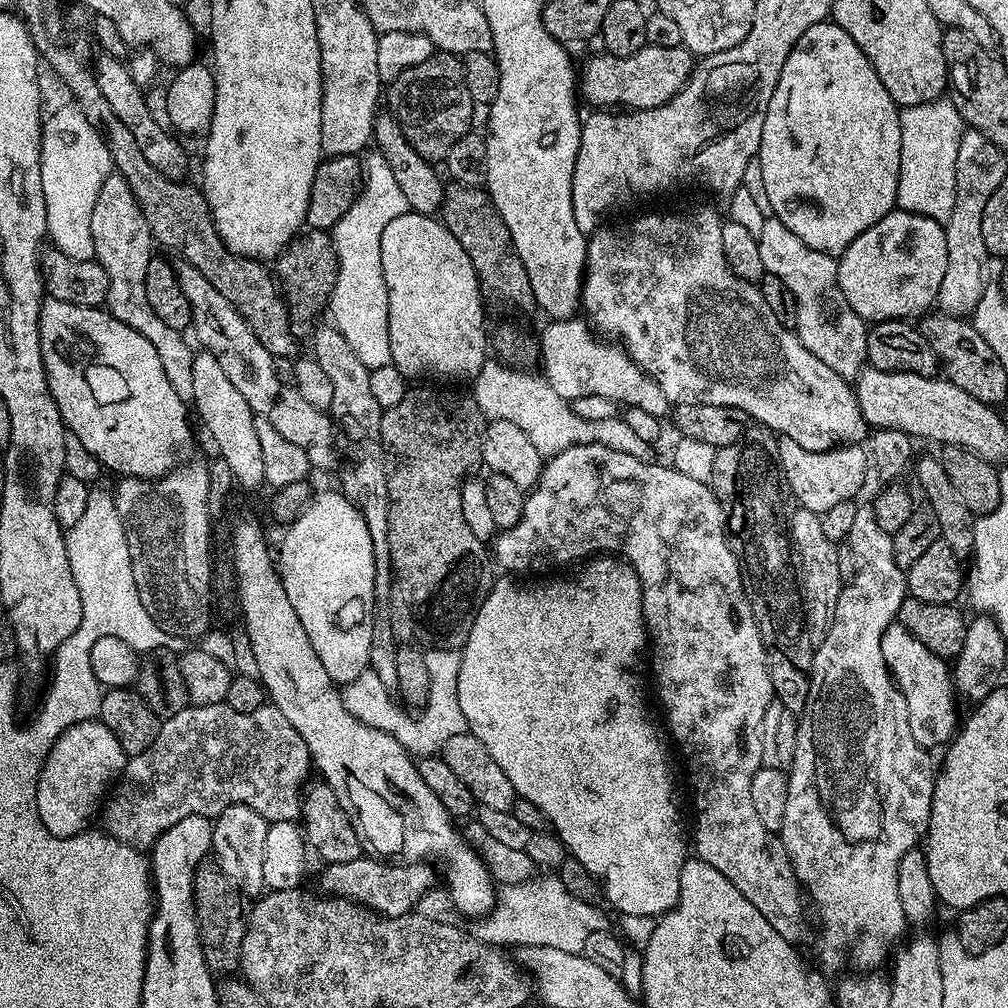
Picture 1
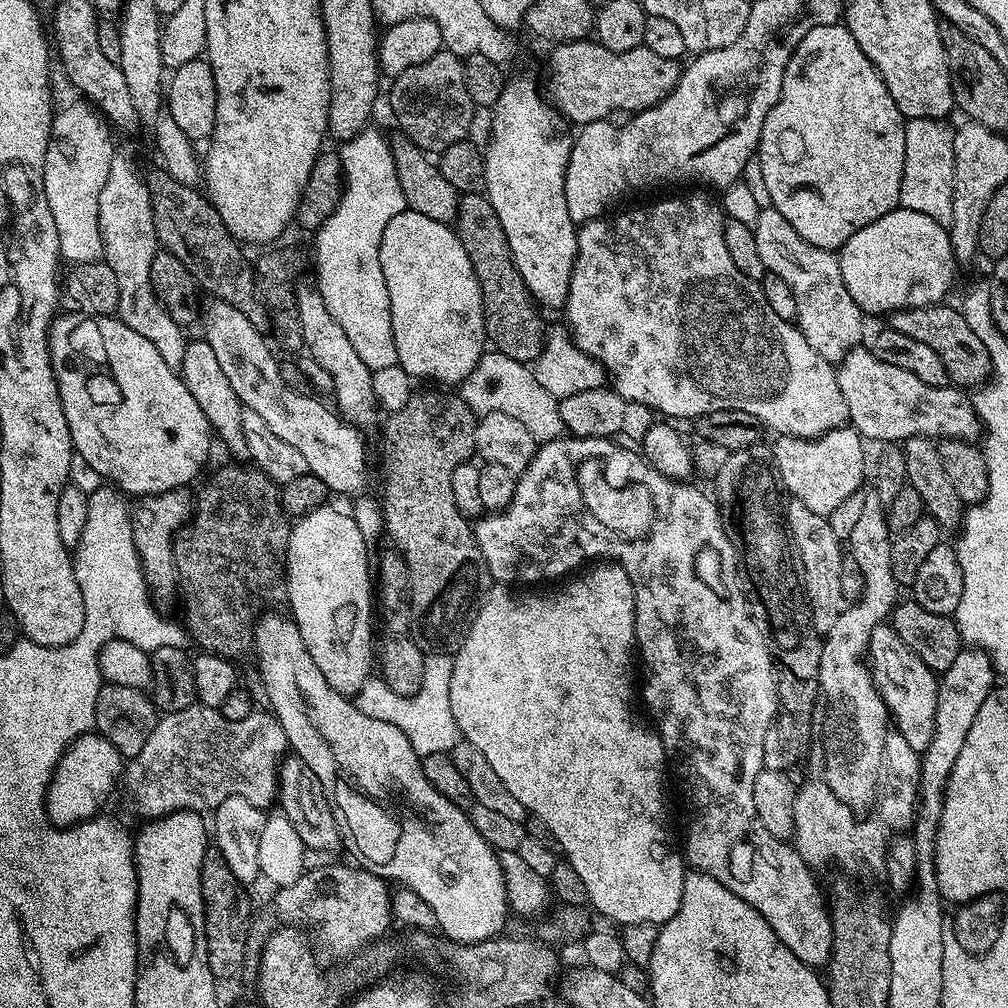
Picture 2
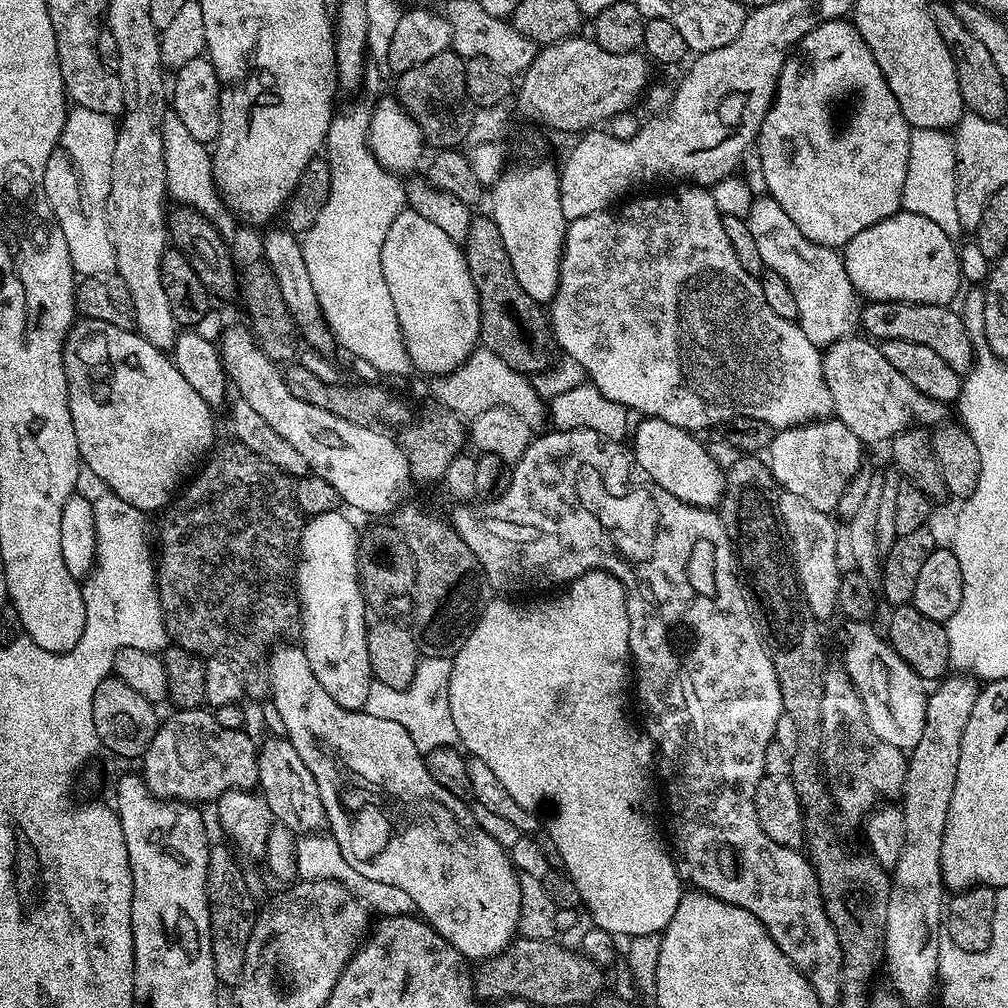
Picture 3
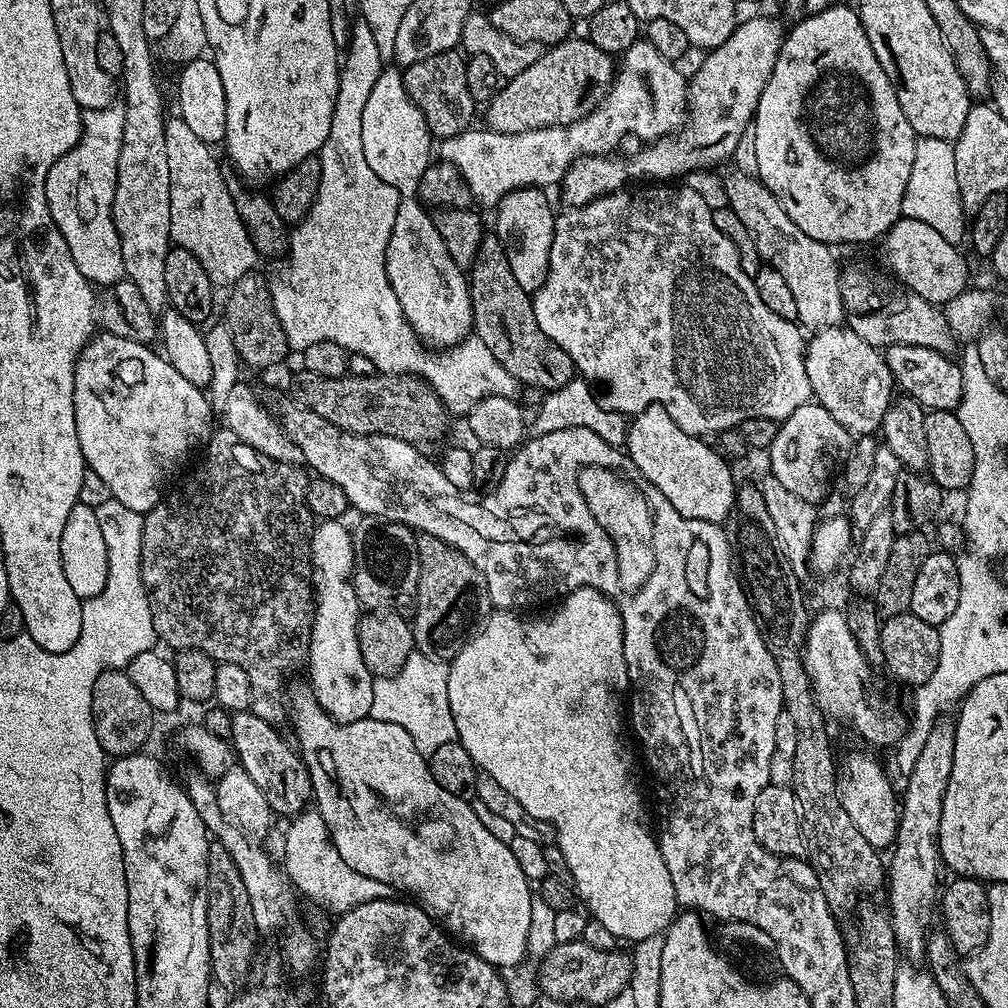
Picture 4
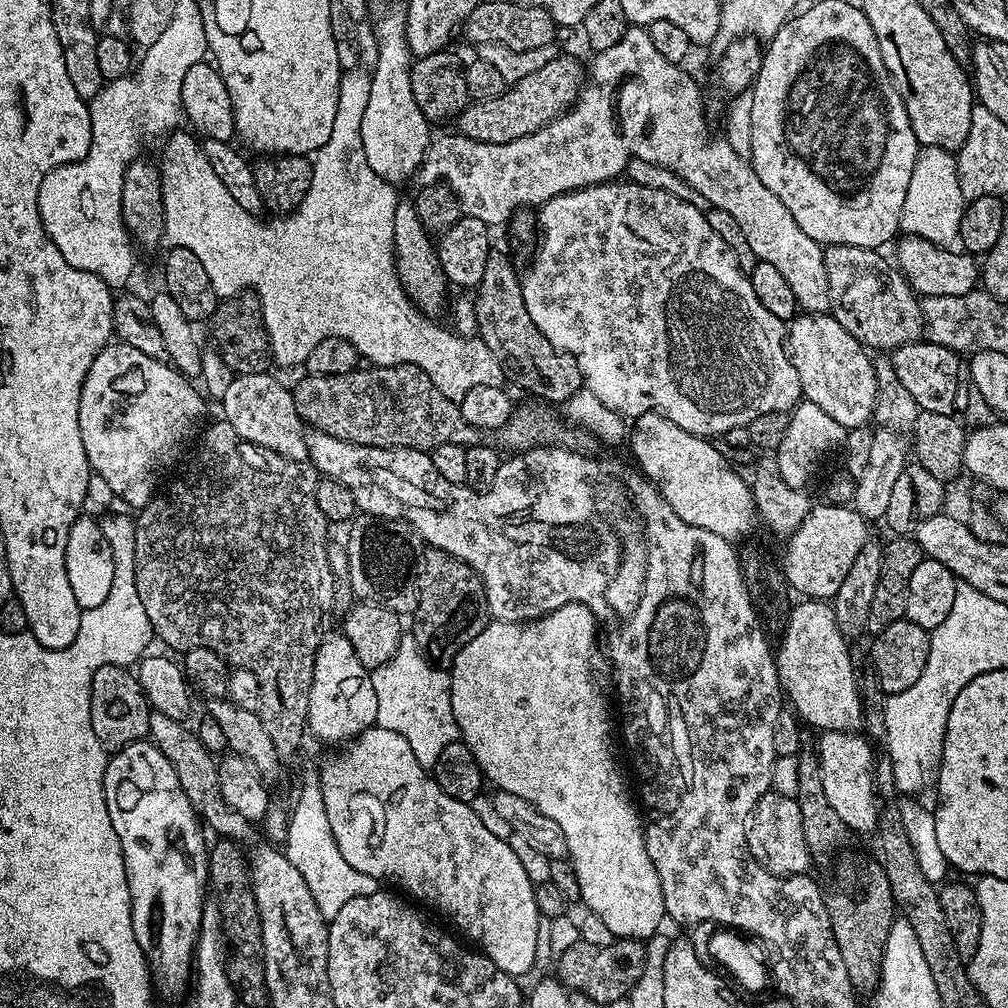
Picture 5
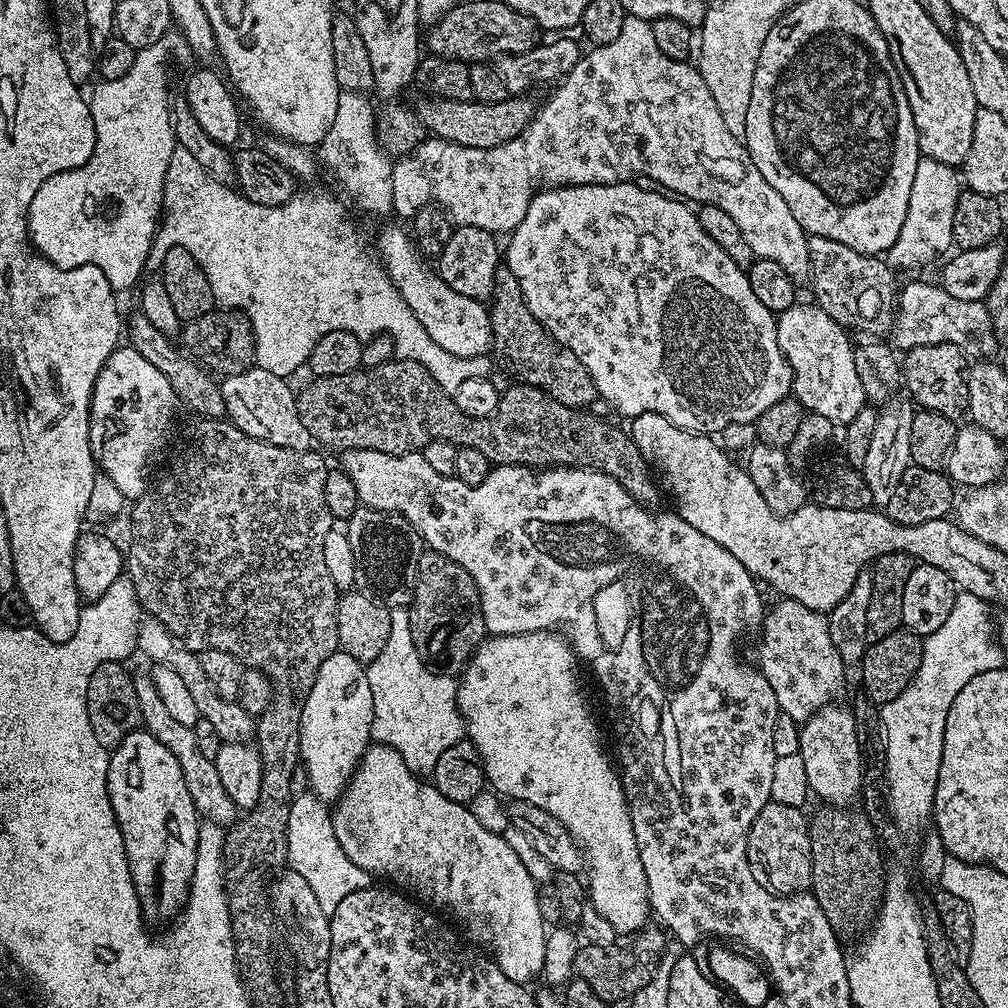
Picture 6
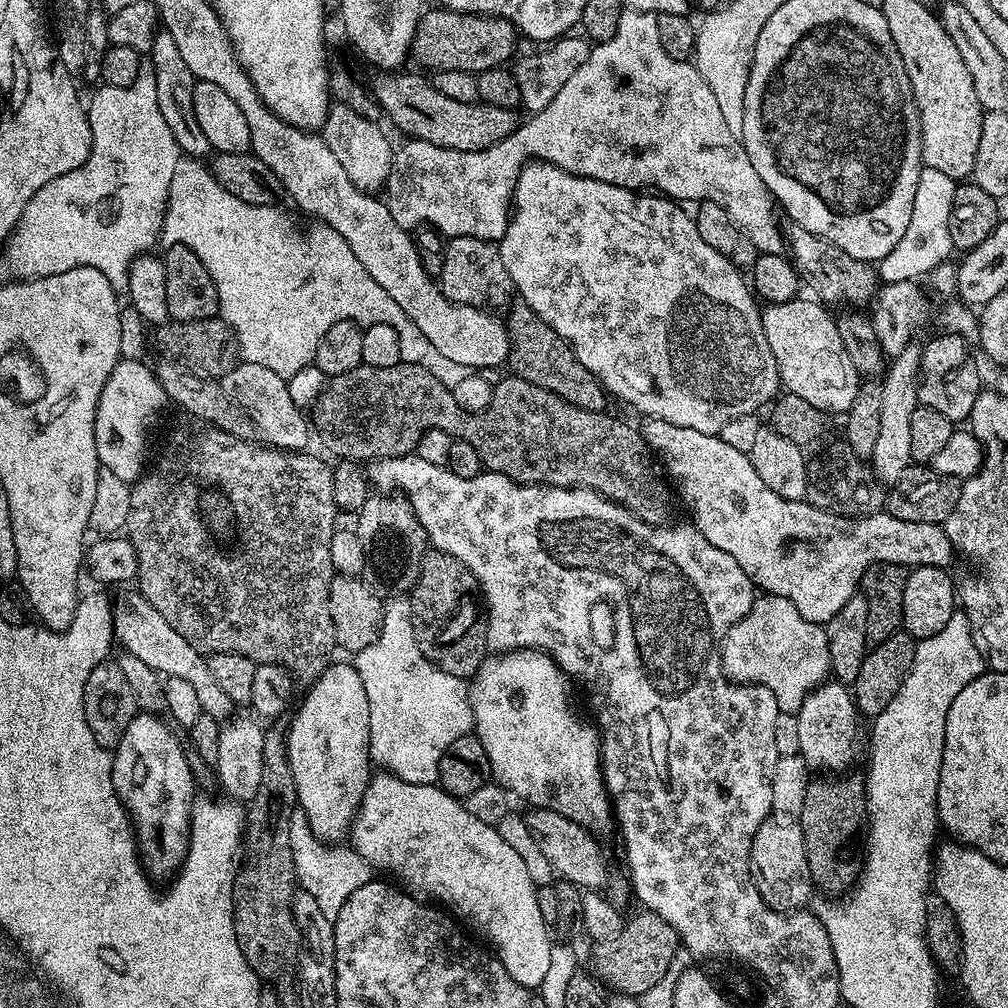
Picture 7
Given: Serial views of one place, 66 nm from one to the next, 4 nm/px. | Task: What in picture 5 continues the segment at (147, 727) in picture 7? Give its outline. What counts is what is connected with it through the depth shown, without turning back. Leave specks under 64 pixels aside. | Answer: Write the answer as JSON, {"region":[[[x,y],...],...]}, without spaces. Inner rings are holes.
{"region":[[[148,738],[111,753],[104,793],[114,834],[118,834],[122,846],[134,938],[138,938],[139,951],[148,959],[155,991],[164,996],[187,993],[204,920],[204,892],[206,896],[209,887],[209,845],[204,844],[202,821],[190,806],[170,758]]]}

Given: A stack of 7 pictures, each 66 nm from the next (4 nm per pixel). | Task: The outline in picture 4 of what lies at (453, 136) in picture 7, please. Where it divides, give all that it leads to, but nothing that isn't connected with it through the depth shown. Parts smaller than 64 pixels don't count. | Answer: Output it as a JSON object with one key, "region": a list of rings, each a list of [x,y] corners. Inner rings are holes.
{"region":[[[569,38],[561,44],[553,44],[545,47],[542,58],[522,74],[511,77],[493,100],[487,101],[488,108],[487,127],[494,132],[502,134],[522,134],[523,132],[536,132],[540,128],[561,128],[567,124],[573,124],[581,120],[586,114],[590,114],[604,101],[605,94],[612,87],[614,79],[614,60],[607,52],[598,50],[587,38]]]}

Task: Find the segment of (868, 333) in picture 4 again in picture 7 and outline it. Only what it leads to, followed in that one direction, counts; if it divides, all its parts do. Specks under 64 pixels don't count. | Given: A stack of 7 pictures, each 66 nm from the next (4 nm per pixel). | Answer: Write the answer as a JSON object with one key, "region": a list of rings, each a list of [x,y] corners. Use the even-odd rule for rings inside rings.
{"region":[[[789,223],[786,228],[786,248],[801,281],[807,287],[809,284],[825,305],[848,303],[844,305],[864,306],[876,296],[878,272],[869,261],[850,258],[850,254],[838,250],[838,246],[834,246],[829,240],[822,239],[818,234],[810,234],[802,226],[794,223]]]}

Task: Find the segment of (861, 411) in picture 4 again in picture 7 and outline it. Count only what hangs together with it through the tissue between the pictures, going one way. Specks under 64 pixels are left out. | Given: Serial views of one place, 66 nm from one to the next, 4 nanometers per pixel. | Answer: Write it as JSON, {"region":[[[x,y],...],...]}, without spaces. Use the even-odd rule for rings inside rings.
{"region":[[[804,299],[769,304],[760,314],[766,342],[770,342],[770,350],[780,371],[780,383],[820,412],[845,414],[860,390],[862,377],[854,362],[850,362],[850,354],[846,354],[833,313],[828,313],[831,311],[815,299]]]}

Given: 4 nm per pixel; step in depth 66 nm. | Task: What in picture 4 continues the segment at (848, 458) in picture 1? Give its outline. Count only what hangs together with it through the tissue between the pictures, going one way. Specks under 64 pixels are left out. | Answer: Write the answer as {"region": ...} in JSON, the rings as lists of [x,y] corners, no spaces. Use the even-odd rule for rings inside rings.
{"region":[[[809,402],[798,406],[794,414],[790,414],[777,427],[774,442],[766,450],[770,475],[778,478],[790,494],[798,494],[806,502],[814,505],[828,492],[828,483],[832,480],[832,471],[841,462],[848,459],[853,446],[853,437],[838,422],[834,422],[834,414],[823,408],[821,404]]]}

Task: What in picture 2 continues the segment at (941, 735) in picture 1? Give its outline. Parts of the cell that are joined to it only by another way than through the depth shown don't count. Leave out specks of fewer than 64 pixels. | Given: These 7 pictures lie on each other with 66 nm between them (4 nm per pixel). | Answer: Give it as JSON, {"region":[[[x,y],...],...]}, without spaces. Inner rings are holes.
{"region":[[[885,622],[874,626],[870,634],[870,642],[866,658],[872,680],[889,710],[896,730],[910,742],[915,752],[923,753],[930,746],[930,738],[934,738],[934,710],[936,709],[937,673],[932,672],[909,648],[902,638],[892,629],[891,623]]]}

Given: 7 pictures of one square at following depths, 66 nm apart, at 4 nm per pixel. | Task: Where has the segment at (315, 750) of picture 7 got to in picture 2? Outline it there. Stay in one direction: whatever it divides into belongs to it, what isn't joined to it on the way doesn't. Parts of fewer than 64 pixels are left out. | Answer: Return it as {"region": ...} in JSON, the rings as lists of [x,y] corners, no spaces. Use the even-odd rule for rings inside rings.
{"region":[[[325,506],[314,510],[308,516],[301,516],[292,524],[292,533],[288,539],[288,557],[284,563],[284,575],[286,577],[286,600],[288,596],[288,604],[292,607],[290,618],[298,626],[298,634],[302,634],[302,642],[306,642],[306,650],[310,650],[310,658],[314,658],[314,662],[318,666],[318,670],[322,670],[322,674],[326,678],[326,682],[330,682],[330,686],[334,686],[334,690],[338,690],[340,696],[356,698],[356,695],[365,691],[365,684],[374,672],[374,644],[372,648],[372,614],[374,618],[374,576],[368,573],[368,559],[370,553],[367,550],[366,542],[363,541],[362,533],[355,525],[355,519],[347,511],[339,512],[333,506]]]}

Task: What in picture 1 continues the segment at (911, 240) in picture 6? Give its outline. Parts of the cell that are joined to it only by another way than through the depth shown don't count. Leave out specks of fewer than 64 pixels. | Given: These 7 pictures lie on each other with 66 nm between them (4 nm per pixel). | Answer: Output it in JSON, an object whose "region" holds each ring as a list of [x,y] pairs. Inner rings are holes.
{"region":[[[941,98],[903,109],[900,125],[902,154],[896,208],[931,220],[947,222],[954,210],[958,146],[966,131],[964,119],[958,114],[951,99]]]}

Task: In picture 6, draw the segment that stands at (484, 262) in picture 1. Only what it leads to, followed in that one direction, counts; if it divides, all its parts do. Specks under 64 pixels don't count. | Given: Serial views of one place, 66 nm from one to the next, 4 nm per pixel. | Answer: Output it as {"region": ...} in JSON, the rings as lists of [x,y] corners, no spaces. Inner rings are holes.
{"region":[[[500,266],[494,274],[488,321],[492,327],[492,348],[504,359],[512,378],[550,394],[550,398],[562,402],[562,406],[584,410],[592,403],[597,403],[596,387],[590,378],[590,370],[586,370],[586,366],[574,358],[570,349],[557,344],[556,339],[538,322],[538,318],[530,314],[522,286],[518,286],[518,278],[514,278],[506,266]]]}

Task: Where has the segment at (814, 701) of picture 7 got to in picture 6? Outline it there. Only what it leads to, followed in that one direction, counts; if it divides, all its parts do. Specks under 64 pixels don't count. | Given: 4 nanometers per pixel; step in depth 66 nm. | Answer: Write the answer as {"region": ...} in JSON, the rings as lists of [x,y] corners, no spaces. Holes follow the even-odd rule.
{"region":[[[840,702],[827,704],[825,708],[819,708],[813,712],[809,720],[803,721],[800,730],[800,757],[806,765],[806,778],[808,787],[813,797],[821,796],[830,806],[848,806],[852,799],[861,795],[865,787],[864,781],[864,756],[860,753],[860,732],[856,729],[856,720],[848,708],[843,708]]]}

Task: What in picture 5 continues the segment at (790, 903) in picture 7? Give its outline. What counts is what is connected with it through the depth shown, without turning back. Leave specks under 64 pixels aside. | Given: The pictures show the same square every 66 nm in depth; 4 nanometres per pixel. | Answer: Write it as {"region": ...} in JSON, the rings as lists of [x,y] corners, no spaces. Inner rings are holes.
{"region":[[[769,790],[765,796],[758,798],[748,820],[747,845],[748,853],[757,865],[773,876],[802,876],[814,864],[814,857],[806,846],[806,834],[802,834],[802,810],[795,796],[787,796],[775,790]]]}

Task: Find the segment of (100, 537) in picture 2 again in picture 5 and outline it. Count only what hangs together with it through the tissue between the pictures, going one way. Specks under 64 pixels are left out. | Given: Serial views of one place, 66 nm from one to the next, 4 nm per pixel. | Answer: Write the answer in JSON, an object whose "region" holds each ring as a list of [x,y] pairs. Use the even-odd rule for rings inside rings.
{"region":[[[115,512],[100,520],[102,534],[106,534],[106,542],[110,542],[110,550],[114,550],[114,582],[110,586],[110,594],[106,594],[106,602],[102,602],[102,606],[81,611],[80,629],[74,642],[68,647],[72,652],[81,648],[83,653],[87,653],[92,660],[93,670],[98,670],[98,666],[111,664],[135,665],[149,651],[148,639],[151,641],[154,636],[146,618],[146,610],[142,606],[142,598],[138,598],[138,586],[134,582],[136,521],[131,515],[128,517]]]}

